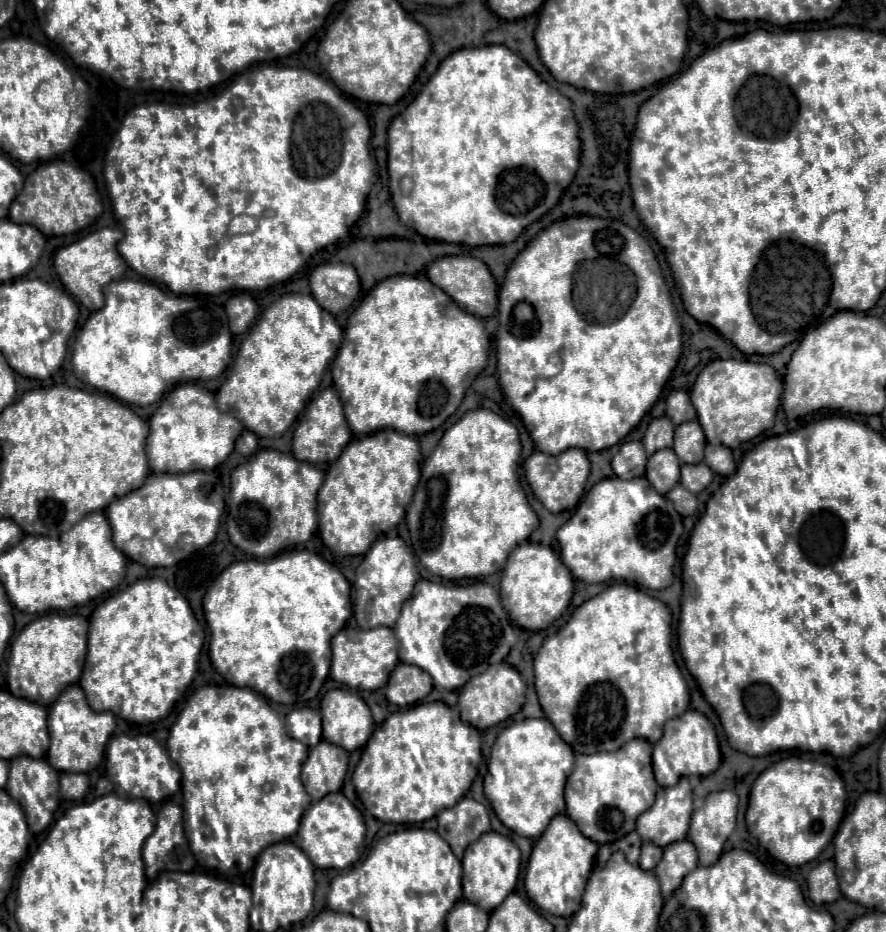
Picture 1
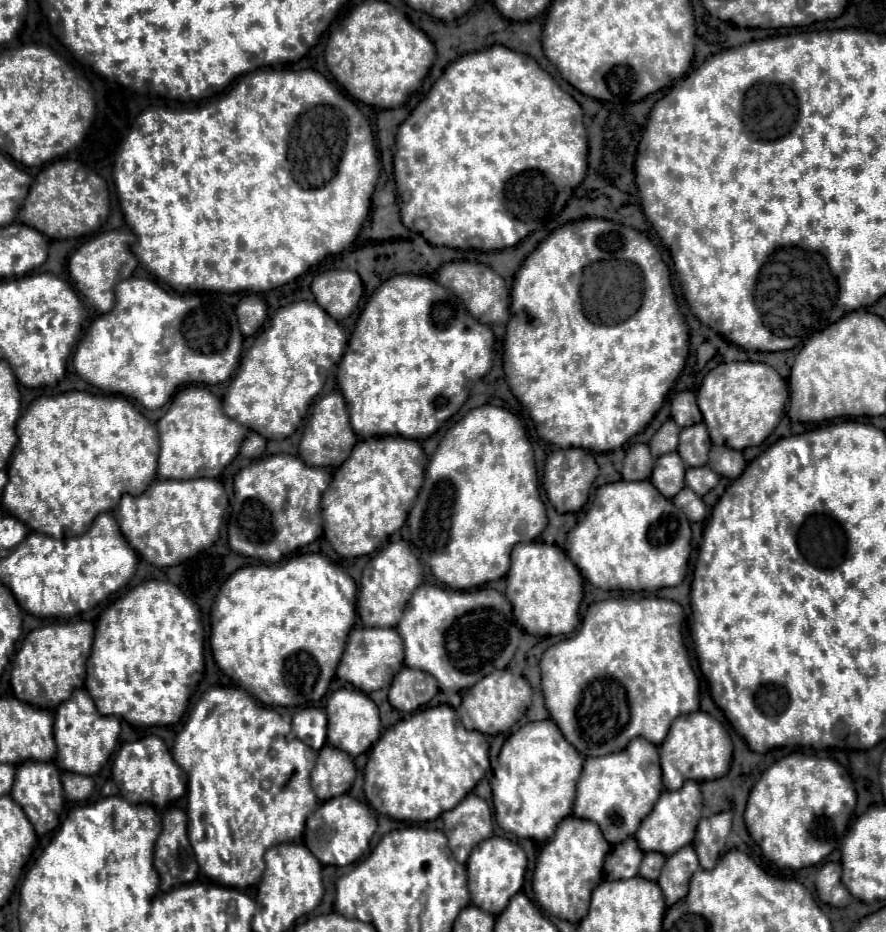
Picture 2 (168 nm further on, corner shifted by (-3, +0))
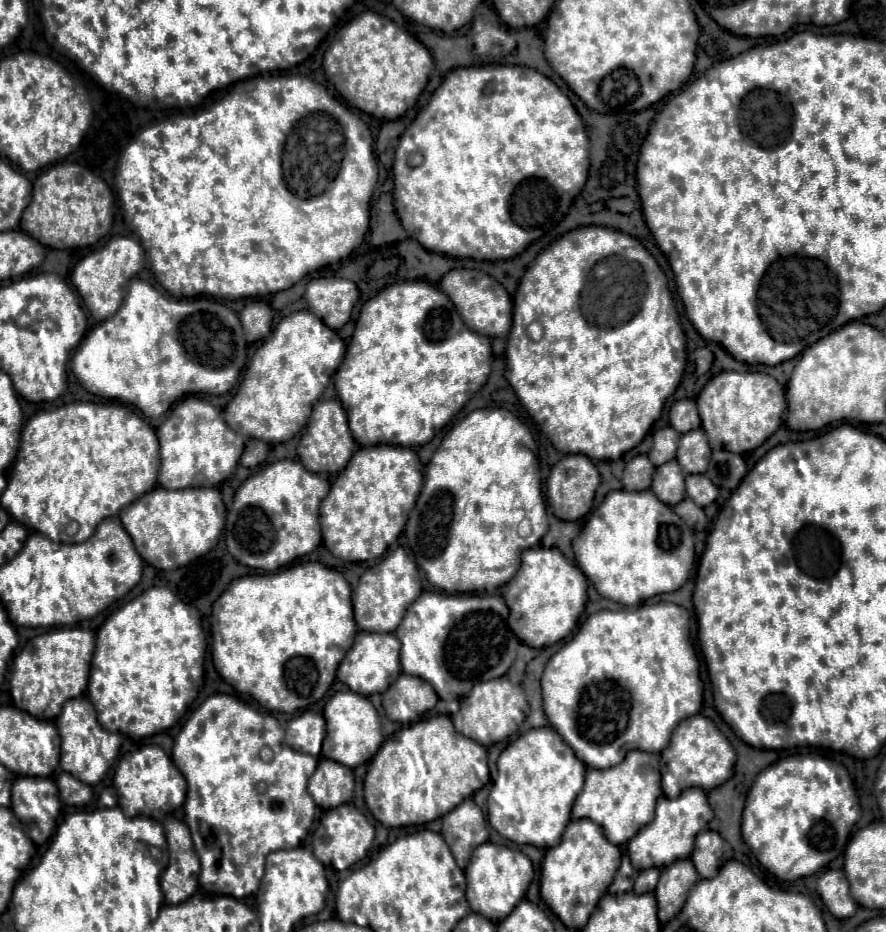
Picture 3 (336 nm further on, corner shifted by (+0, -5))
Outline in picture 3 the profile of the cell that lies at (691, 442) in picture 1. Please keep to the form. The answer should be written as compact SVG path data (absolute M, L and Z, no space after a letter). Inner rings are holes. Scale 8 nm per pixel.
M702 428L680 436L678 458L684 474L704 474L710 462L710 446Z

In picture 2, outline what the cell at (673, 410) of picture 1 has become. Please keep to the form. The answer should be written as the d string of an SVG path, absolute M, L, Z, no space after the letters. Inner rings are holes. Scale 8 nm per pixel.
M681 391L673 397L671 401L671 419L679 425L679 427L687 427L687 425L695 425L701 419L697 401L695 401L695 393L691 391Z

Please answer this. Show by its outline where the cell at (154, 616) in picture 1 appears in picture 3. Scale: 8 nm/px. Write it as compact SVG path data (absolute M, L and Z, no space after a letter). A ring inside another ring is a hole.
M150 588L124 604L96 632L94 657L90 668L88 698L94 704L104 730L130 738L146 738L172 728L192 704L204 678L206 640L192 608L176 598L168 588Z

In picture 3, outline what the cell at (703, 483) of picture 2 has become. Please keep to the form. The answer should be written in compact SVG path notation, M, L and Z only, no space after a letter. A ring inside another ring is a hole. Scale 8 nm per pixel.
M704 474L686 476L686 496L694 500L700 508L706 508L716 500L718 488Z

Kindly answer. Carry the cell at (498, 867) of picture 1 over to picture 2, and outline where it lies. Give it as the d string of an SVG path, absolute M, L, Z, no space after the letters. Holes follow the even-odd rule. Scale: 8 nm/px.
M491 837L487 841L481 841L471 851L471 857L467 861L467 875L469 875L467 887L471 903L491 915L499 915L505 909L507 901L523 887L525 867L527 867L527 857L517 843L505 837Z

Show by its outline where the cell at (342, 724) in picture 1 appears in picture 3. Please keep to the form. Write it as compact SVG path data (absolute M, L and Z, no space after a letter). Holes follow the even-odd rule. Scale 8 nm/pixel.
M336 692L324 706L324 718L326 738L322 746L322 756L332 758L334 762L340 762L348 768L356 768L372 760L384 740L376 708L366 696L360 696L356 692Z

